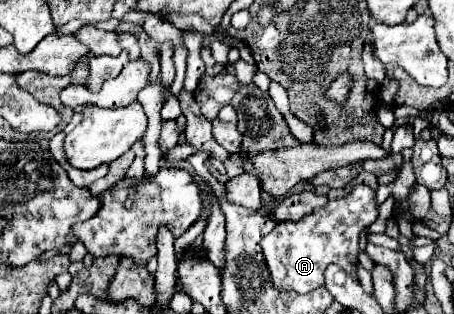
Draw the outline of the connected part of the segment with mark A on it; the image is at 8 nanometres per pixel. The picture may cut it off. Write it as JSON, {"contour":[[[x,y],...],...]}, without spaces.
{"contour":[[[357,185],[347,197],[329,201],[325,207],[315,209],[297,223],[277,223],[277,227],[261,239],[273,285],[279,291],[293,289],[297,293],[309,293],[325,285],[325,267],[331,263],[339,265],[353,279],[357,279],[359,235],[367,225],[375,223],[377,217],[379,209],[375,189],[369,185]]]}

